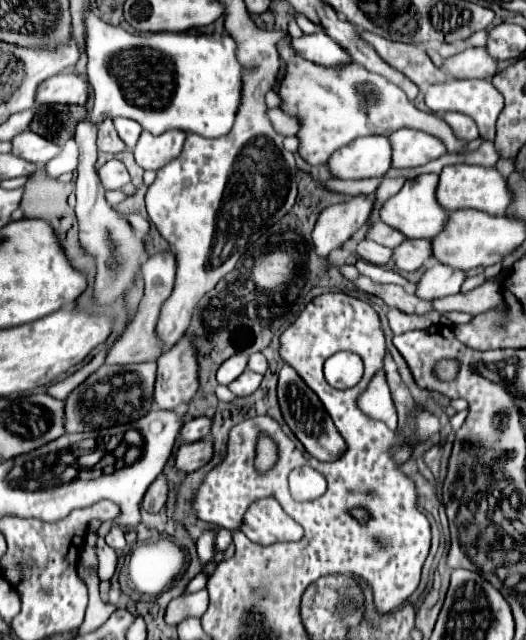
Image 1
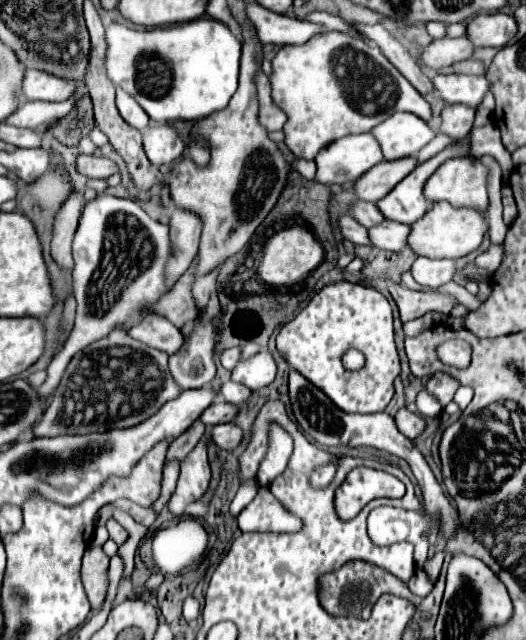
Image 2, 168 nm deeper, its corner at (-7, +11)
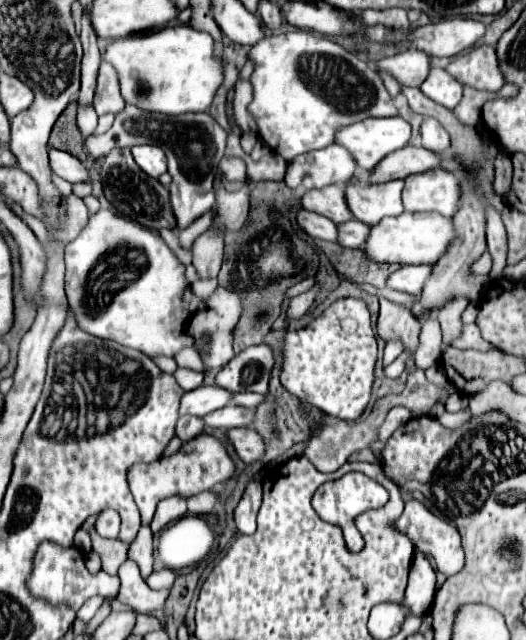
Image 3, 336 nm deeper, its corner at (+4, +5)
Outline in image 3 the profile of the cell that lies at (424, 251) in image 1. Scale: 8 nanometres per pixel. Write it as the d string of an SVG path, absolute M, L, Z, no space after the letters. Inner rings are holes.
M359 220L345 222L345 226L339 226L339 244L345 248L359 248L363 250L367 238L369 238L371 226L363 224Z

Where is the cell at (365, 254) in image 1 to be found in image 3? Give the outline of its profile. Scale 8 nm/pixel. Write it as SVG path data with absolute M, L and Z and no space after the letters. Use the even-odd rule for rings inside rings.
M299 210L299 212L297 212L297 222L299 222L299 226L301 226L311 238L321 238L321 240L337 242L339 230L337 230L337 226L335 226L329 218L321 216L321 214L307 212L307 210Z

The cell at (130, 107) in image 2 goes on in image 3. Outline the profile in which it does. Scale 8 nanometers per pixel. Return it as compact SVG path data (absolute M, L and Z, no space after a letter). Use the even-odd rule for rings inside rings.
M103 62L99 68L93 106L99 116L103 116L103 114L117 116L125 108L125 100L121 98L119 86L117 86L117 74L113 74L113 68L107 62Z

